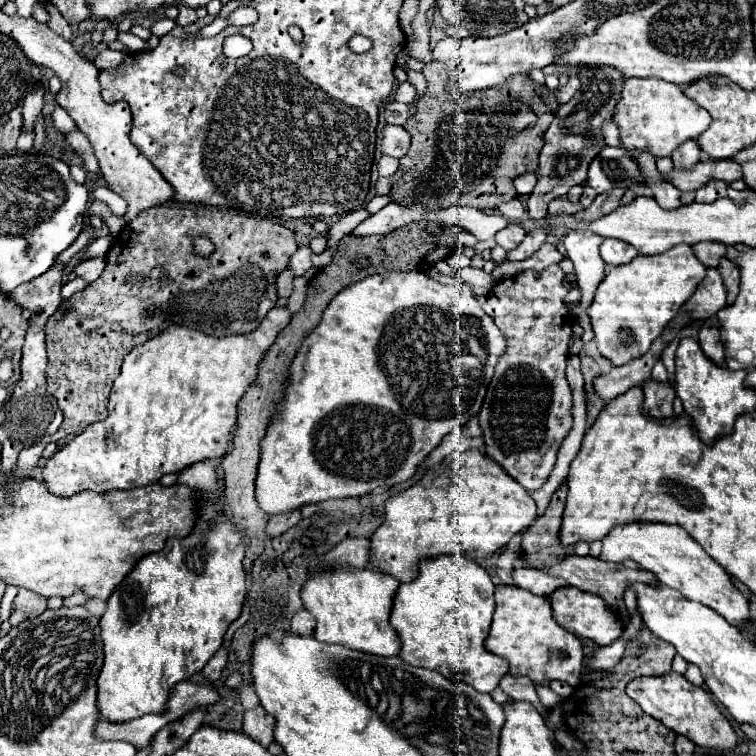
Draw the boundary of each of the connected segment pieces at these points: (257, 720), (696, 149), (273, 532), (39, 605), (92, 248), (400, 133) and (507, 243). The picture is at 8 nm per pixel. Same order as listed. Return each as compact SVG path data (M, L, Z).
M260 704L252 710L246 710L244 734L248 734L252 740L256 740L264 748L268 748L270 742L274 740L274 716L264 712L264 708Z
M686 140L680 148L676 148L676 152L672 152L670 158L674 168L692 168L700 160L700 146L694 140Z
M288 512L288 514L280 514L280 516L272 516L266 524L266 534L272 536L280 536L284 534L288 528L296 526L300 522L300 512Z
M20 590L18 596L14 598L16 610L10 616L10 624L20 624L22 620L28 620L32 616L40 616L46 610L46 598L36 596L30 590Z
M114 236L96 238L96 240L84 250L82 260L92 260L92 258L96 258L96 256L106 256L108 250L110 250L110 246L112 246L112 242L114 242Z
M384 126L382 132L382 154L402 158L410 146L410 134L402 126Z
M508 224L506 228L502 228L498 234L496 234L496 244L500 244L502 248L506 250L514 250L526 236L526 230L520 226L520 224Z

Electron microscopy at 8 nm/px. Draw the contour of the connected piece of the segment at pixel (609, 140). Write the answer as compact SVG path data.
M606 122L602 130L604 130L604 140L608 146L620 146L620 132L614 122Z

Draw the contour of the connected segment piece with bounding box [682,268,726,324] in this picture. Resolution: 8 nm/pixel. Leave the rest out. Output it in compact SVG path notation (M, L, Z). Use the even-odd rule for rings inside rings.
M708 268L706 278L694 292L694 296L682 306L682 312L688 312L690 324L704 322L718 314L726 306L726 288L720 278L718 268Z

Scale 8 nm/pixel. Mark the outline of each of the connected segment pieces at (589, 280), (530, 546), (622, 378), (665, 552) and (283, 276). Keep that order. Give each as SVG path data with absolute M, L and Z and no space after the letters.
M570 230L570 234L564 238L566 256L574 264L576 272L576 284L582 292L580 306L588 310L588 306L594 300L594 292L598 284L606 276L606 264L598 254L598 246L602 244L602 236L588 232L588 230Z
M562 484L554 492L546 514L536 518L536 524L524 532L522 548L524 552L528 552L528 564L526 564L528 568L542 568L544 564L554 564L556 560L560 560L560 556L574 554L574 548L562 546L558 540L564 504L566 504L566 484Z
M648 352L646 358L640 360L632 360L632 364L624 364L624 366L614 366L608 374L600 374L594 378L594 392L604 400L612 400L620 394L624 394L628 388L638 386L646 380L650 380L650 372L652 366L658 358L660 352Z
M634 522L614 528L604 540L604 548L600 552L600 560L604 562L624 562L634 560L644 570L652 572L662 586L674 588L686 596L686 600L704 604L712 610L716 610L720 616L724 616L732 626L738 626L744 630L746 624L750 624L750 610L748 610L748 598L732 584L726 570L712 560L700 544L696 544L688 532L674 524L652 524L652 522Z
M284 270L284 272L280 272L280 274L278 274L278 278L276 278L278 296L288 298L288 296L292 294L292 280L294 280L294 276L292 276L292 272L290 272L290 270Z

